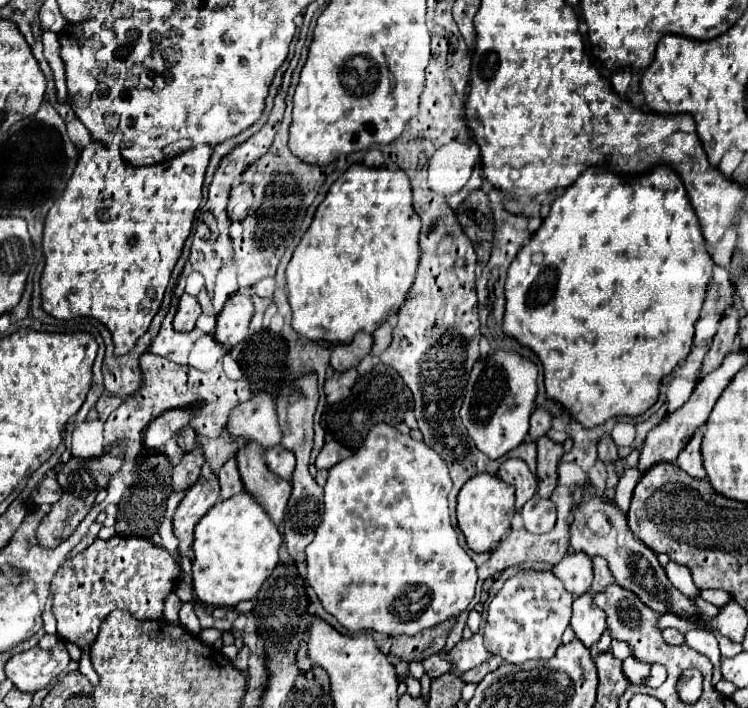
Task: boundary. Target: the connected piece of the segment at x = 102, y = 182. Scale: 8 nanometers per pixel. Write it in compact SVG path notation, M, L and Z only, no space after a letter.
M91 140L81 150L77 168L63 196L45 218L45 270L41 276L43 310L61 320L71 320L75 316L97 318L113 334L115 354L129 352L135 340L147 332L163 302L171 270L181 256L195 212L201 204L203 176L211 154L213 146L201 144L157 166L133 166L121 158L119 150L105 148L101 142Z

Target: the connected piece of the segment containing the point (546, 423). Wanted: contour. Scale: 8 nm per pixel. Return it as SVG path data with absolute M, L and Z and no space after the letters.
M535 408L533 416L531 416L531 430L529 430L531 440L537 440L539 436L547 434L547 430L551 428L551 424L553 424L551 412L547 412L545 408Z

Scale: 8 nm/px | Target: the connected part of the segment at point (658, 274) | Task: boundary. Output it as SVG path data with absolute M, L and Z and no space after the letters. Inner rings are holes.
M607 164L601 166L589 166L575 184L571 184L551 206L549 216L543 220L543 226L531 236L529 244L521 248L519 256L511 262L511 268L507 272L505 282L505 318L503 318L503 332L507 336L517 338L521 344L529 346L543 364L545 374L545 390L547 396L561 402L575 420L579 420L585 428L593 428L597 424L603 424L609 418L615 416L639 416L647 408L651 408L659 396L659 384L661 380L673 372L673 368L679 364L679 360L687 358L693 346L695 336L695 322L699 320L699 312L705 300L705 290L711 280L715 262L711 254L705 248L705 238L701 234L701 226L697 220L697 214L693 212L693 206L687 198L685 186L681 178L675 174L669 164L657 164L645 174L619 174L613 172ZM543 252L543 262L535 264L533 254Z

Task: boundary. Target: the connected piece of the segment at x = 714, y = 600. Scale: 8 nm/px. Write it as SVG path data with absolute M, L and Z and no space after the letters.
M703 590L701 598L705 598L707 602L711 602L715 606L723 606L723 604L727 604L731 600L731 594L727 594L723 590Z

